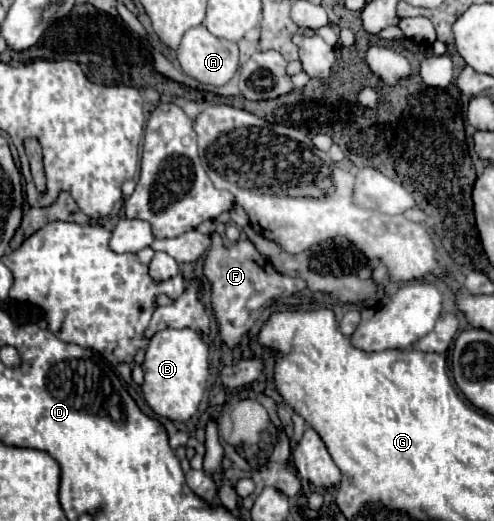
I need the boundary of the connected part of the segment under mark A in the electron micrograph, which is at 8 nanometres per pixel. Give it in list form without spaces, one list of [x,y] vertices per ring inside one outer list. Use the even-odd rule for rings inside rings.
[[[204,25],[188,29],[176,53],[182,65],[182,71],[206,85],[226,85],[236,75],[236,69],[238,69],[238,45],[212,35]]]

